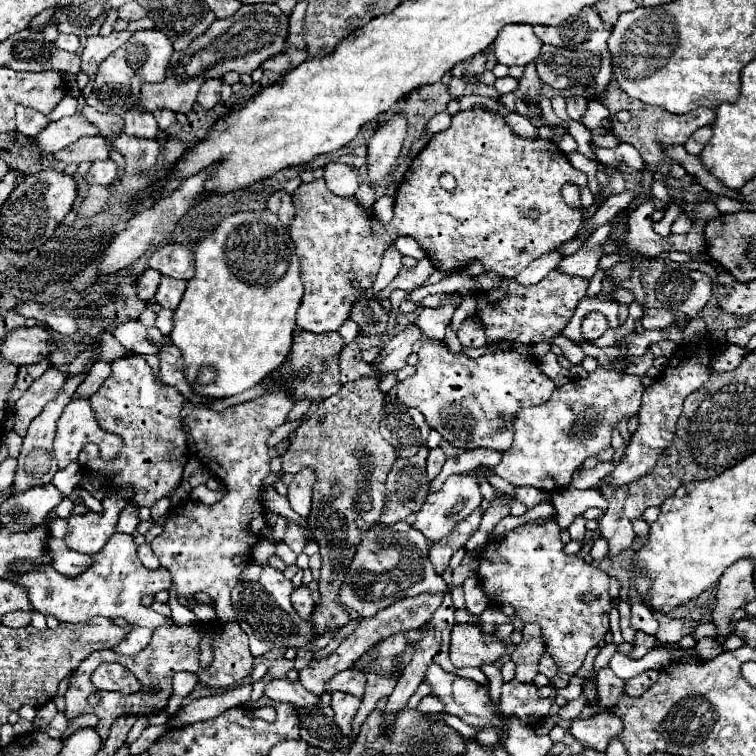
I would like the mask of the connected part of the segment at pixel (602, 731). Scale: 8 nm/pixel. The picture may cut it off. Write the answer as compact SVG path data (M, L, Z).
M599 711L597 715L591 715L587 719L575 719L571 725L571 733L575 735L575 739L581 741L585 749L595 751L605 751L609 741L617 737L621 729L621 719L609 711Z

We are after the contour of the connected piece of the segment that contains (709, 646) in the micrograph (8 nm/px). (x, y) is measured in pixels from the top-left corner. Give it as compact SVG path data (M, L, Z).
M706 636L697 641L695 648L704 660L713 659L724 651L722 644L711 636Z

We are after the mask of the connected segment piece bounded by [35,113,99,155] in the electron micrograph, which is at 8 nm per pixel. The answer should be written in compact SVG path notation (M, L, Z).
M77 113L77 115L71 115L71 117L63 117L59 121L53 121L49 123L37 137L35 137L35 143L39 145L39 149L45 153L45 155L51 155L59 149L65 149L69 147L71 143L75 143L77 139L85 137L85 135L99 135L99 129L87 121L85 115Z

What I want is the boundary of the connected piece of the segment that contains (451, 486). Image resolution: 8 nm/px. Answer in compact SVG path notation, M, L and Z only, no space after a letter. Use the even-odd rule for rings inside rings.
M481 469L473 471L473 473L467 473L467 475L451 475L451 477L447 477L447 481L443 483L443 487L439 491L427 495L427 499L425 499L423 507L419 509L419 513L415 515L411 527L421 531L431 545L435 541L439 541L441 537L445 537L455 527L457 521L463 521L483 501L479 485L477 485L477 477L485 477L481 473Z

